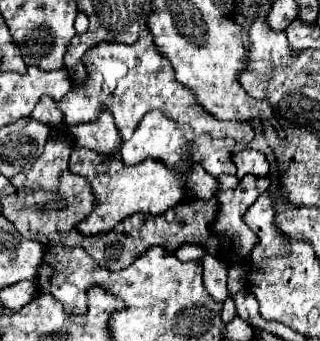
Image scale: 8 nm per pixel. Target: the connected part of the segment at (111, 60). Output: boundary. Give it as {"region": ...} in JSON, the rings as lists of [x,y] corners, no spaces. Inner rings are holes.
{"region":[[[141,36],[133,44],[119,42],[99,42],[93,50],[85,54],[87,80],[81,86],[73,86],[63,100],[59,100],[59,110],[65,114],[63,126],[73,128],[77,124],[93,122],[99,118],[103,110],[109,110],[115,118],[115,126],[119,130],[121,140],[131,138],[137,122],[147,114],[147,110],[161,110],[165,116],[177,120],[179,124],[189,124],[197,132],[209,132],[213,138],[229,138],[227,132],[253,132],[251,124],[243,129],[241,124],[217,120],[211,116],[195,98],[191,88],[185,88],[175,80],[171,62],[159,52],[153,42],[153,36]]]}

